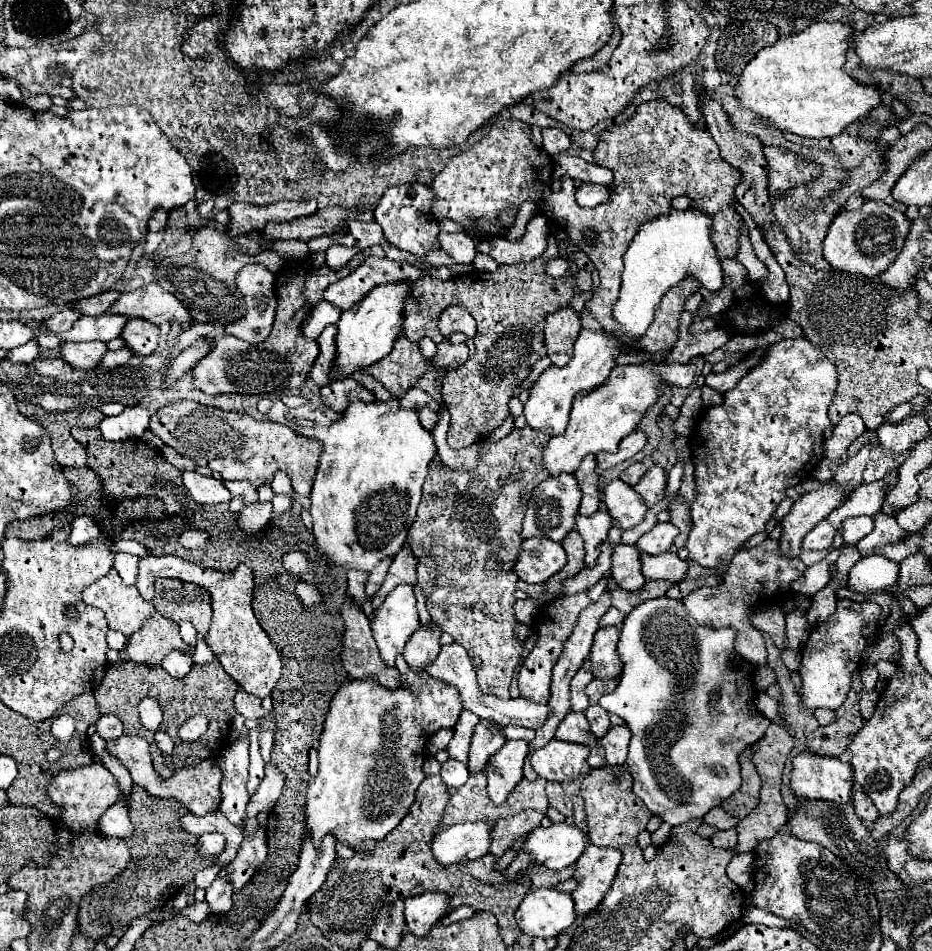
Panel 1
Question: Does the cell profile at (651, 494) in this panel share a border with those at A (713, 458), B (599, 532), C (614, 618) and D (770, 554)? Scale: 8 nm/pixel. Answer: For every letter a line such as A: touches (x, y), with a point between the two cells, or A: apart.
A: apart
B: apart
C: apart
D: apart

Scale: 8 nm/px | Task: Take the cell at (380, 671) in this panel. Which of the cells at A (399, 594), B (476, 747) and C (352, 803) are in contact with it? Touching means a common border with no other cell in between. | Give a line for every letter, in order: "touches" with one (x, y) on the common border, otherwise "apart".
A: touches (377, 648)
B: apart
C: touches (384, 686)

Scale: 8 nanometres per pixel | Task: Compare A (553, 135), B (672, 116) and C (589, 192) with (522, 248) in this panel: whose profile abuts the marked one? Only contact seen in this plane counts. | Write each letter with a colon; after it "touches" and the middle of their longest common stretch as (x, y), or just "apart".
A: apart
B: touches (490, 238)
C: apart

